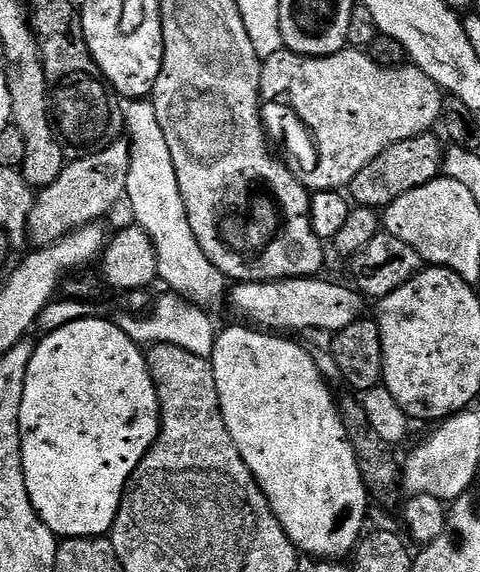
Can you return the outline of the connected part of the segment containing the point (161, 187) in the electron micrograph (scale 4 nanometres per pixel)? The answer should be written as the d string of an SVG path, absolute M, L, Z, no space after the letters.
M131 100L125 106L125 128L133 134L130 141L131 167L127 181L126 201L131 201L131 210L135 213L134 221L151 238L153 248L157 252L157 268L161 282L167 285L168 291L182 295L189 302L208 304L226 295L229 290L228 279L205 256L201 244L197 244L197 236L193 236L193 228L189 228L189 216L185 208L185 200L181 200L181 188L177 184L177 172L173 168L173 156L169 156L169 144L165 144L165 132L161 132L161 124L157 124L157 112L149 100Z

